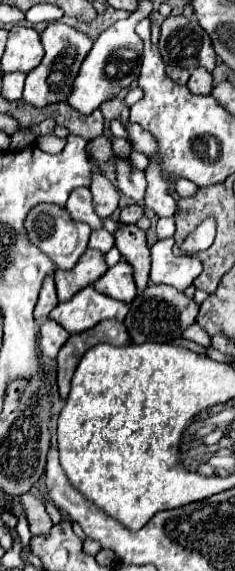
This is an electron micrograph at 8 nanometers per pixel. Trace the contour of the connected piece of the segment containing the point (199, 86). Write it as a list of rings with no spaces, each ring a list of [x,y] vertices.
[[[196,69],[188,79],[188,89],[196,95],[208,95],[212,91],[212,75],[206,69]]]

